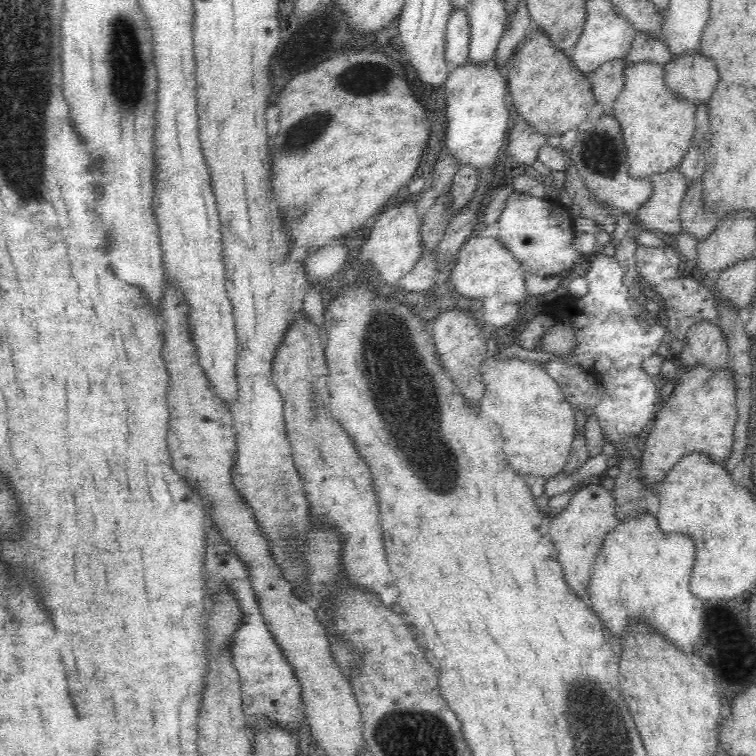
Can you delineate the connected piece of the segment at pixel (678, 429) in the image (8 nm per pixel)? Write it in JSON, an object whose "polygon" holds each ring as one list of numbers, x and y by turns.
{"polygon":[[728,365,724,370,711,370,706,366,692,366,681,370,678,383,668,399,661,402,653,418,653,429,648,434,642,452,642,483,655,486,685,454,700,451,718,463,727,460,733,449,736,409,736,385]]}

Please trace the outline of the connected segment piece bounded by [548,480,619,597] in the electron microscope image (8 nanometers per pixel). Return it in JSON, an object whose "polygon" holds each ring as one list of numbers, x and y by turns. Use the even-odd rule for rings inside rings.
{"polygon":[[591,480,585,485,580,485,580,488,574,491,568,506,548,520,548,532,552,542,555,542,557,546,558,560,563,568,564,580,578,597,584,596,589,586,592,565,604,539,608,532,618,526,615,504,616,499,612,496,612,491,604,488,600,480,596,482]]}

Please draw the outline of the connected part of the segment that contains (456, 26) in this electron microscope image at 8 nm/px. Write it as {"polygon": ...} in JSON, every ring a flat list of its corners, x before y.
{"polygon":[[454,9,446,26,445,57,451,69,468,61,470,21,467,9]]}

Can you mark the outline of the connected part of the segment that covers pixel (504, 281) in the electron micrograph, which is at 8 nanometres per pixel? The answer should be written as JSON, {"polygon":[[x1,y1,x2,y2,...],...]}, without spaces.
{"polygon":[[472,236,464,241,459,250,458,259,451,265,451,282,455,289,468,298,486,299,489,295,498,293,500,300,506,302,524,302,526,286,524,278,529,274,527,268,504,248,497,237]]}

